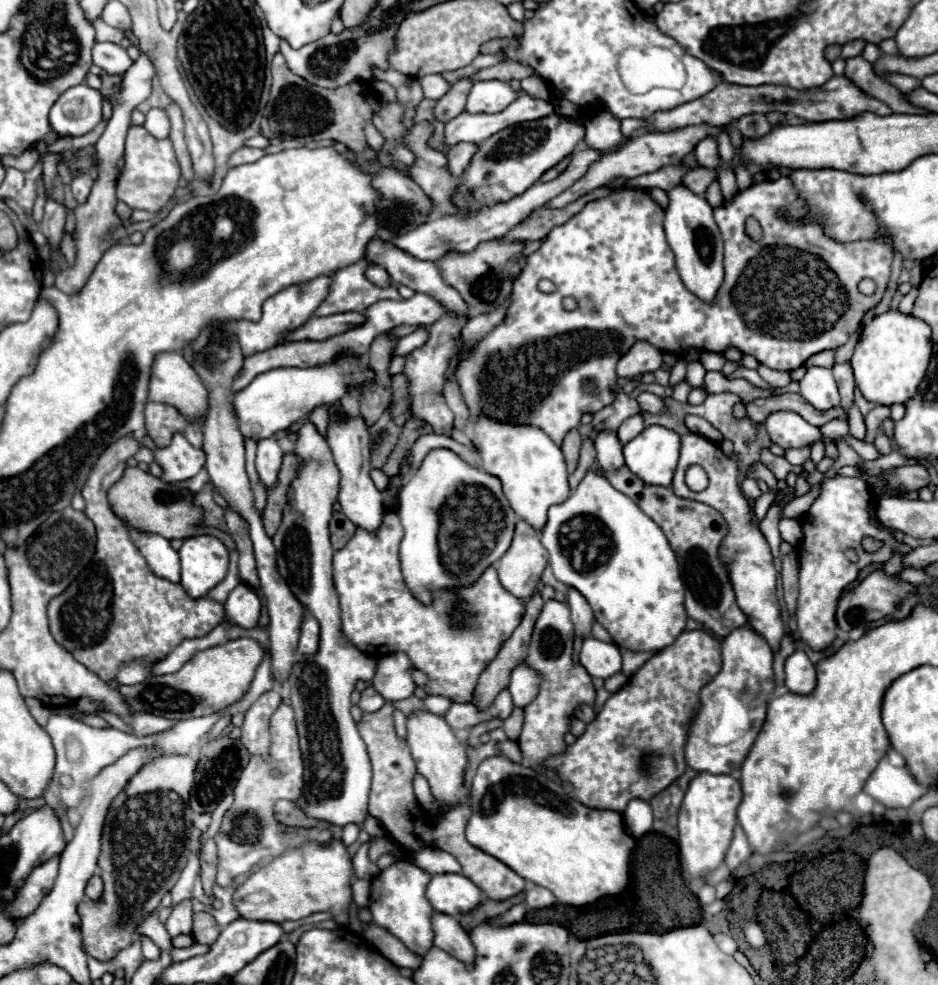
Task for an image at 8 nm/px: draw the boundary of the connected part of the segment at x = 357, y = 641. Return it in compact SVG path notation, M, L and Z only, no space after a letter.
M385 512L385 522L375 532L357 528L353 538L341 548L341 556L333 558L333 580L339 594L343 634L355 648L359 648L371 658L383 658L393 652L405 652L411 664L427 676L427 684L423 686L427 694L445 696L453 702L471 702L479 674L497 656L501 644L519 626L525 606L519 598L511 596L499 584L493 566L489 566L473 584L437 590L433 594L433 602L429 606L423 604L409 592L403 580L399 564L401 538L403 528L397 512Z

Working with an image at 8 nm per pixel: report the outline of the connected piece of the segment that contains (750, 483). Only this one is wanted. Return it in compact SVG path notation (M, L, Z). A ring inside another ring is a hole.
M745 478L741 482L741 490L743 490L743 494L747 498L753 498L753 500L757 500L761 496L761 490L759 490L759 486L757 486L757 482L753 478Z

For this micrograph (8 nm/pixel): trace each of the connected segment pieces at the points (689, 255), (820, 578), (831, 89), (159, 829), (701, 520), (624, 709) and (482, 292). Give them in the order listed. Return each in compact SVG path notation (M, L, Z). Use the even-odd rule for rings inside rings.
M681 184L675 186L669 192L669 206L665 210L665 234L685 288L703 302L713 302L723 284L723 238L713 220L713 208L703 196L693 194Z
M837 476L833 480L827 480L821 488L821 496L813 502L811 510L805 514L803 522L803 544L799 548L799 598L797 598L797 630L799 640L805 642L811 650L825 650L833 644L835 632L837 632L837 620L835 610L837 602L843 594L843 590L859 576L859 572L875 562L887 562L895 550L891 532L877 530L871 524L871 516L875 514L873 498L869 492L869 484L863 478L845 478ZM869 536L875 540L881 540L883 546L877 552L865 552L861 546L861 540ZM855 548L859 560L849 562L845 558L845 550Z
M833 76L827 80L823 86L809 88L809 90L795 90L787 86L775 86L775 84L765 84L765 86L739 86L739 84L729 84L721 82L717 84L711 92L705 96L681 104L673 110L663 110L655 112L649 118L649 128L651 132L669 132L677 128L687 128L687 126L699 126L699 124L709 124L709 126L725 126L731 124L731 120L739 120L743 114L753 114L761 112L767 114L771 110L783 112L783 114L795 114L807 122L825 122L825 120L843 120L843 118L853 118L861 112L873 112L879 116L891 114L891 108L867 94L863 94L853 82L849 82L845 76Z
M195 756L155 758L147 762L111 802L107 818L105 818L105 826L103 826L101 856L99 856L99 868L101 868L105 890L99 902L79 904L83 946L89 956L97 960L109 960L109 958L115 958L119 950L131 946L137 938L135 924L139 924L143 916L153 912L161 904L161 898L175 886L181 870L187 864L185 852L187 852L187 842L191 834L191 818L193 818L193 810L189 806L189 792L193 786L195 766L197 766Z
M621 466L619 470L597 470L601 476L605 476L613 488L635 500L647 516L659 524L659 528L665 532L671 548L677 554L677 562L681 568L681 576L685 582L685 608L687 614L701 622L705 628L709 628L715 636L723 638L727 632L741 628L747 624L747 616L741 612L741 608L735 602L735 592L729 580L729 574L725 570L725 564L719 556L719 544L727 536L729 528L725 518L711 506L687 498L675 496L675 492L669 486L651 486L645 484L639 476L635 476L627 466Z
M693 630L683 632L671 646L655 652L639 670L629 678L629 682L615 692L597 714L597 718L587 724L587 730L575 744L571 744L563 754L545 760L545 766L557 770L559 778L569 786L575 800L589 808L611 808L623 812L633 798L651 800L651 796L665 790L685 772L685 738L687 722L697 706L697 690L701 690L721 668L721 642L705 632Z
M503 238L485 240L481 242L473 252L445 252L439 260L439 272L443 280L453 286L457 292L461 292L463 300L471 304L471 310L475 314L491 312L499 304L507 300L513 288L513 280L521 274L521 270L527 264L527 258L523 256L525 242L505 242Z

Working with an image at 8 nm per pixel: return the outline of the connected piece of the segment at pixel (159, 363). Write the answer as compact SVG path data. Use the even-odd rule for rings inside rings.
M161 352L153 360L151 378L149 378L149 400L165 402L179 408L185 416L199 416L207 412L207 390L203 388L195 370L183 360L179 352Z

